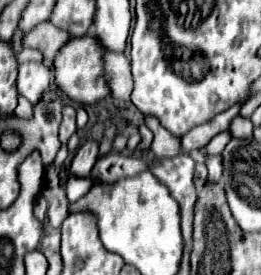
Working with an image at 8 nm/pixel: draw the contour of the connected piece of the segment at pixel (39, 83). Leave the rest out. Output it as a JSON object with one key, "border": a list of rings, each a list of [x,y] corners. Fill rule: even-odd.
{"border":[[[24,62],[18,70],[18,92],[36,104],[42,92],[50,86],[52,70],[42,62]]]}

